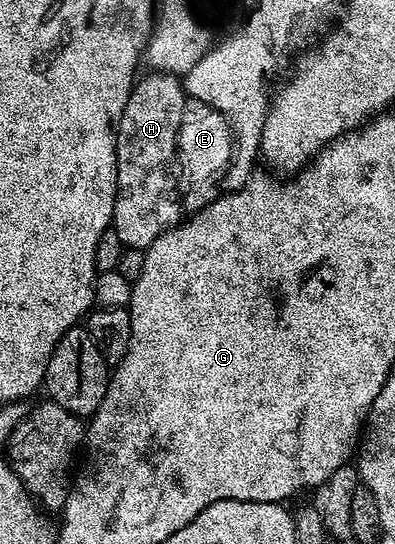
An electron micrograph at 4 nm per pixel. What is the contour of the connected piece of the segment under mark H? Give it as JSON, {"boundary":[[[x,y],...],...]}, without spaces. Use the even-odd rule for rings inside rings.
{"boundary":[[[152,73],[147,79],[139,78],[130,90],[128,105],[118,126],[116,145],[116,165],[118,166],[118,188],[114,202],[114,221],[112,228],[122,242],[123,248],[151,247],[165,231],[169,231],[183,218],[184,207],[179,195],[179,150],[178,131],[181,128],[181,114],[184,113],[188,98],[184,83],[174,73]]]}

